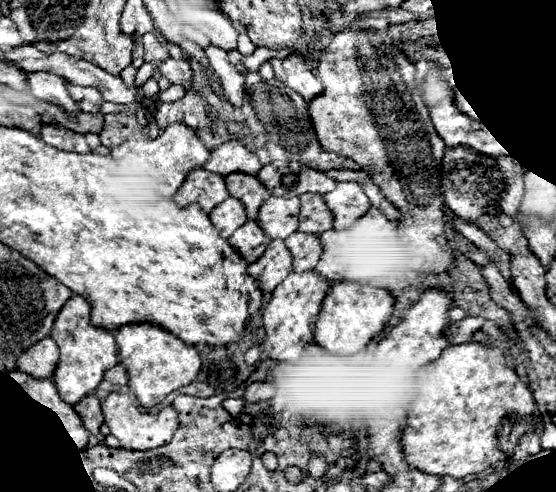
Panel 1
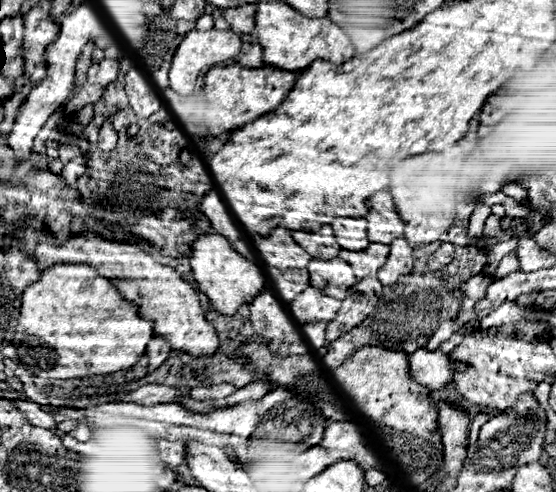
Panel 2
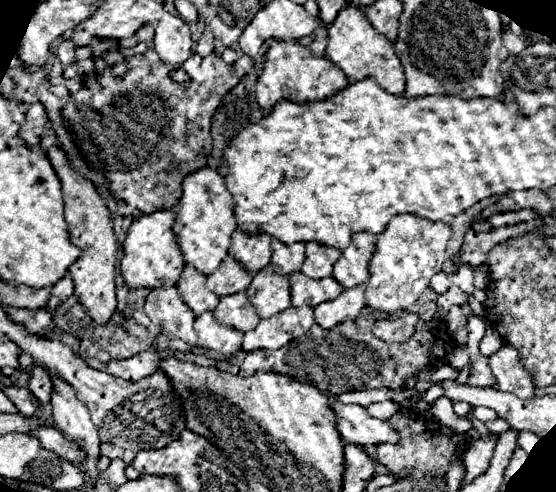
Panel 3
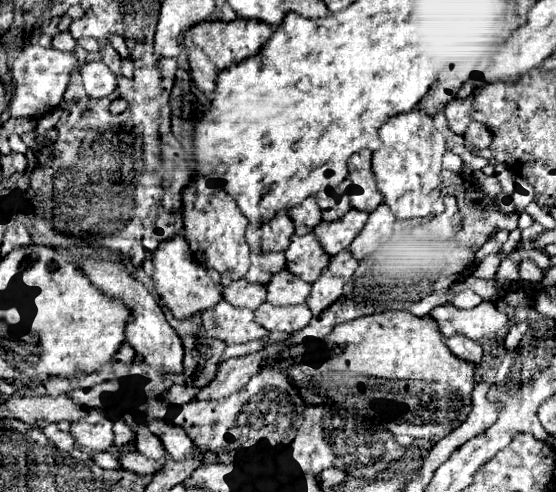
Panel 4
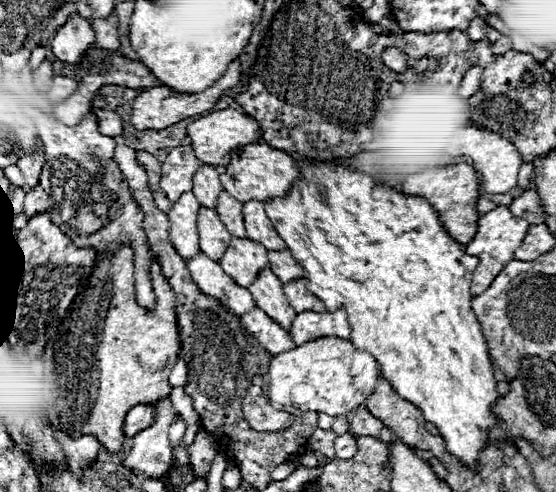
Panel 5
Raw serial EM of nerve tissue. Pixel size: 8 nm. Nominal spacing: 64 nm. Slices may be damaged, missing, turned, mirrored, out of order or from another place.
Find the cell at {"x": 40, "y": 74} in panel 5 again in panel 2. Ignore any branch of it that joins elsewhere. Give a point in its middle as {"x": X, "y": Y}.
{"x": 162, "y": 476}

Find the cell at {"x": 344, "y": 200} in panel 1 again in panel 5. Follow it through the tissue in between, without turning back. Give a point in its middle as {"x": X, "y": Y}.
{"x": 182, "y": 220}

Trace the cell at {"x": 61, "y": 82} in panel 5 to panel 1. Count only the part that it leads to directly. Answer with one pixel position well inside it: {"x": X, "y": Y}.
{"x": 541, "y": 237}

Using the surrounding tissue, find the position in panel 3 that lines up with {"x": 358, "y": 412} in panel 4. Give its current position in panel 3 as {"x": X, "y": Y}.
{"x": 234, "y": 458}

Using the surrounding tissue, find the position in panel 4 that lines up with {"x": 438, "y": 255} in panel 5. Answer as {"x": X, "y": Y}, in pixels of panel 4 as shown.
{"x": 283, "y": 54}

